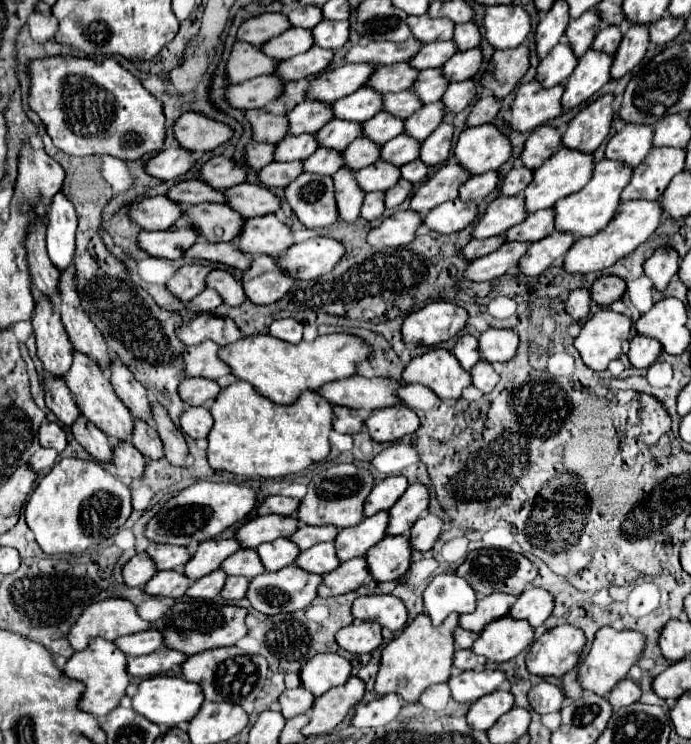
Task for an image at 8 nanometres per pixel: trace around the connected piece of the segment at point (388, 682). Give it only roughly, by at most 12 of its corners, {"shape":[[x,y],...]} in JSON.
{"shape":[[418,615],[382,651],[374,691],[408,703],[450,679],[458,615]]}

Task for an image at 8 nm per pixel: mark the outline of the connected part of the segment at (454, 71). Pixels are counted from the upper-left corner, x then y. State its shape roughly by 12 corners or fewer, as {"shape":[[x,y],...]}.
{"shape":[[482,51],[454,53],[442,65],[448,81],[466,81],[482,67]]}

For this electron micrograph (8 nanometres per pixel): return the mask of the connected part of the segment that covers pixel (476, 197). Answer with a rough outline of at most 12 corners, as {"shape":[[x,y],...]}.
{"shape":[[498,173],[470,177],[458,197],[482,201],[496,189]]}

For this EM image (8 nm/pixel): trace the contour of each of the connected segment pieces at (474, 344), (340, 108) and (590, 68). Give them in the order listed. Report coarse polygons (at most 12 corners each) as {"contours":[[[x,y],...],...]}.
{"contours":[[[460,337],[454,355],[466,371],[480,361],[478,339]],[[360,87],[330,105],[334,119],[364,123],[382,95]],[[592,49],[564,85],[562,109],[574,109],[610,81],[610,55]]]}

